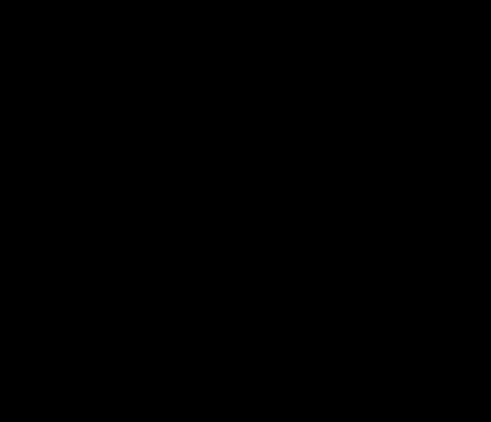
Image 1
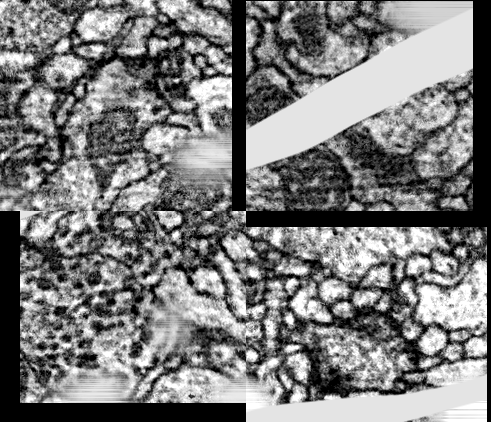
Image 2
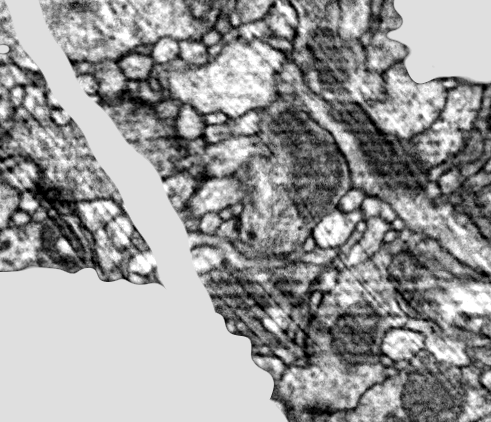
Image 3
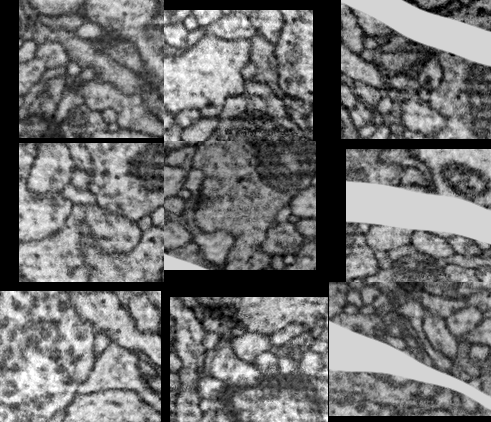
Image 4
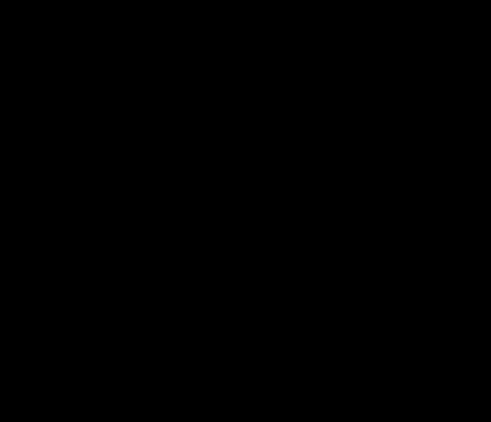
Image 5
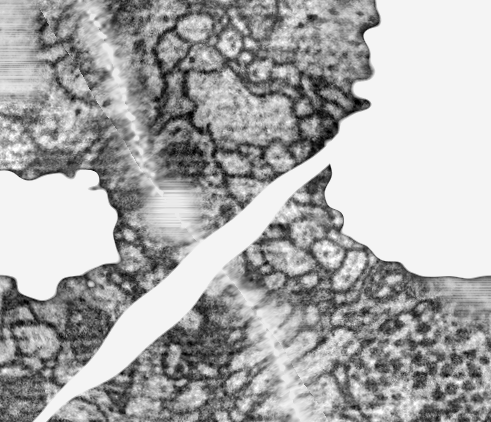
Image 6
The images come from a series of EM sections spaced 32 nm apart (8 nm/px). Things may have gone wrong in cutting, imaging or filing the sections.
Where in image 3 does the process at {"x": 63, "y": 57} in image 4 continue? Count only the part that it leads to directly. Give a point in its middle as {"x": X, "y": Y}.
{"x": 372, "y": 207}

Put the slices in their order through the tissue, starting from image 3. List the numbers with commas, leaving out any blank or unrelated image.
3, 2, 6, 4

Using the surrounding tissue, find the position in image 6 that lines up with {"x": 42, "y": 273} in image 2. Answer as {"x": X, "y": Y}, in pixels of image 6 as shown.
{"x": 475, "y": 316}

